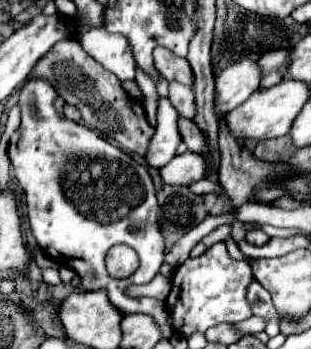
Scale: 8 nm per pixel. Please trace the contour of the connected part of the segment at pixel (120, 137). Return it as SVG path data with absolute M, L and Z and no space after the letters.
M65 39L53 45L53 49L35 65L33 77L47 79L67 105L77 107L83 115L85 127L97 129L105 137L115 139L127 151L145 157L155 129L145 119L143 103L133 101L121 89L121 81L103 65L99 65L93 57L89 57L85 49L81 49L81 43L77 39Z

